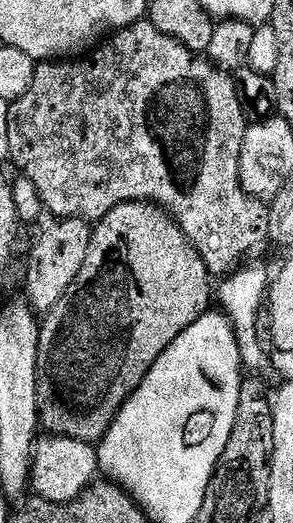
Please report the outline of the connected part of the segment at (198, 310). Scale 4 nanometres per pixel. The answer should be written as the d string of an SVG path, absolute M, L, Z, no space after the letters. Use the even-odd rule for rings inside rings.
M151 201L123 202L95 223L86 264L82 264L82 272L76 277L72 311L52 351L46 354L48 379L42 382L42 398L46 403L42 414L47 421L48 418L52 421L56 429L53 431L90 443L103 438L162 352L166 352L194 320L209 313L211 306L208 305L214 302L214 282L212 286L208 267L209 263L186 237L177 219Z

